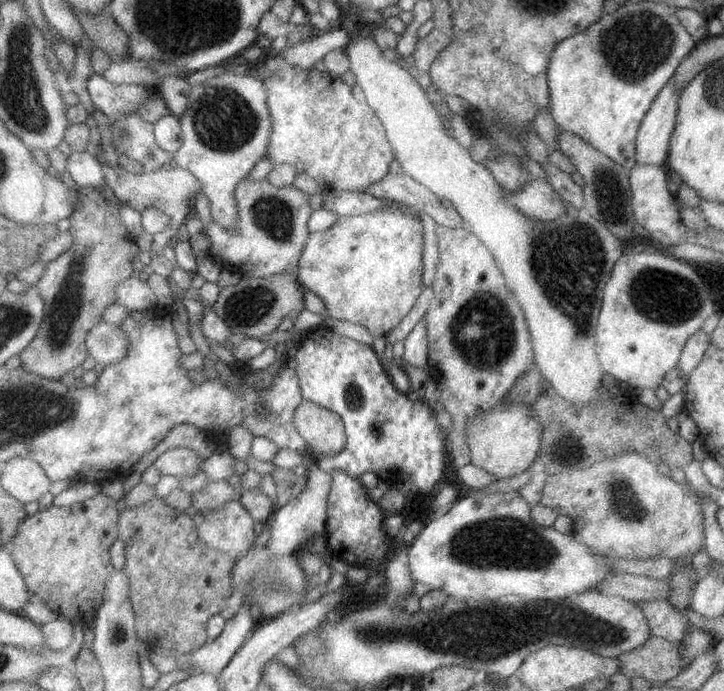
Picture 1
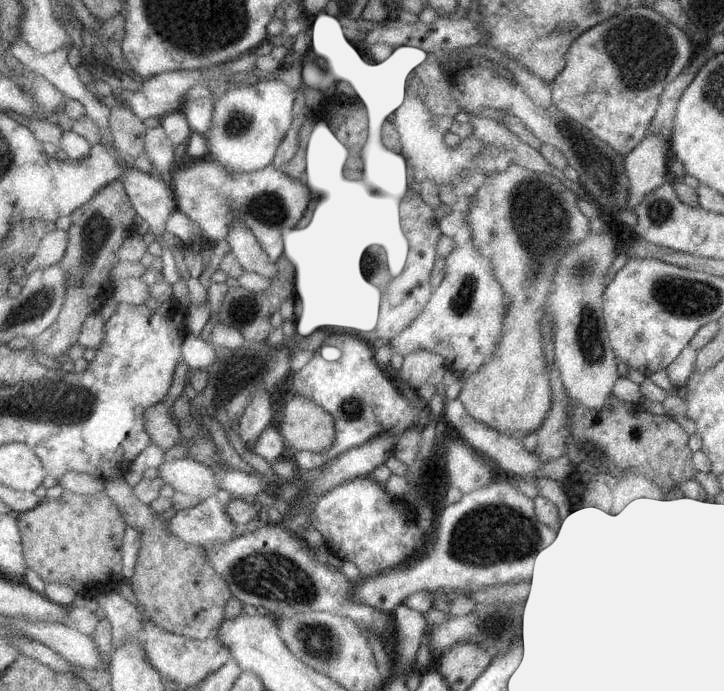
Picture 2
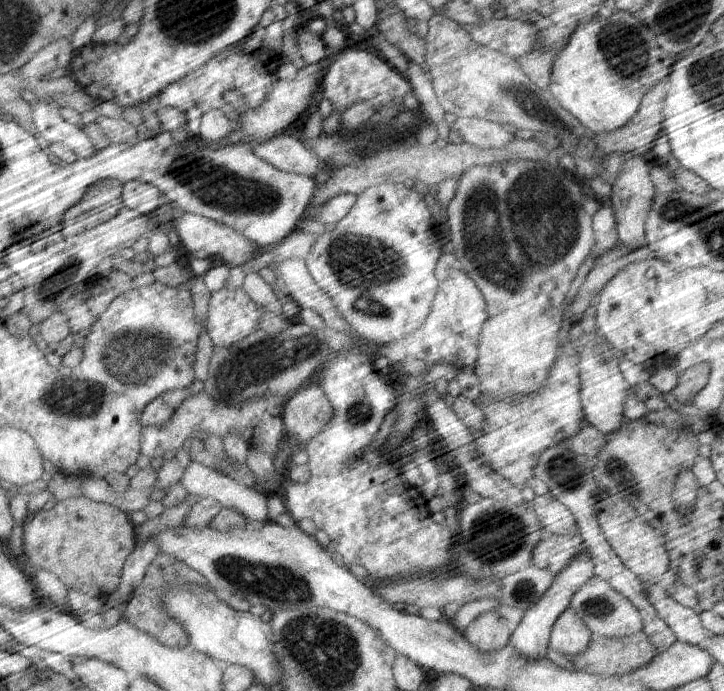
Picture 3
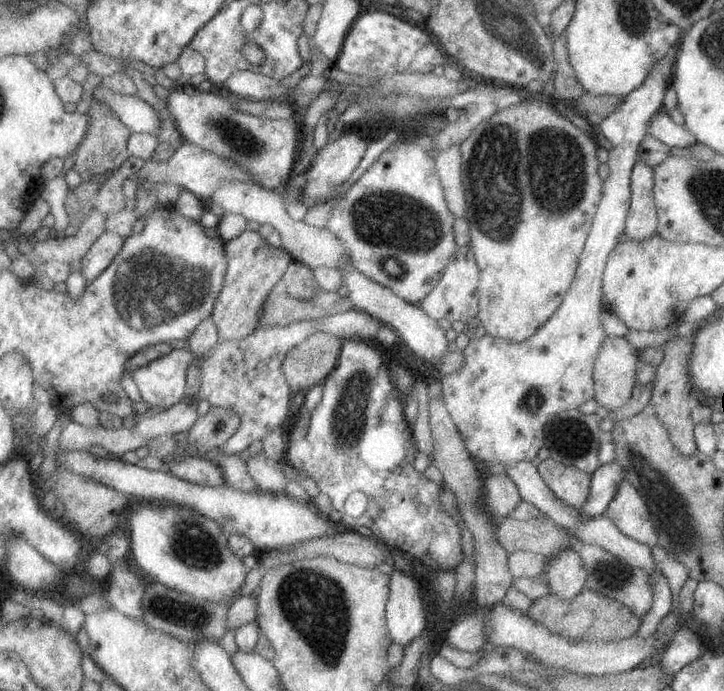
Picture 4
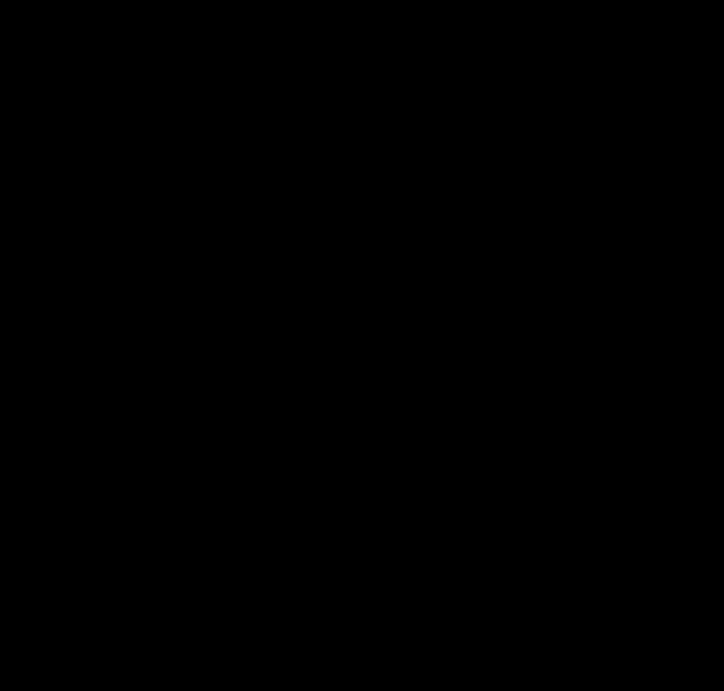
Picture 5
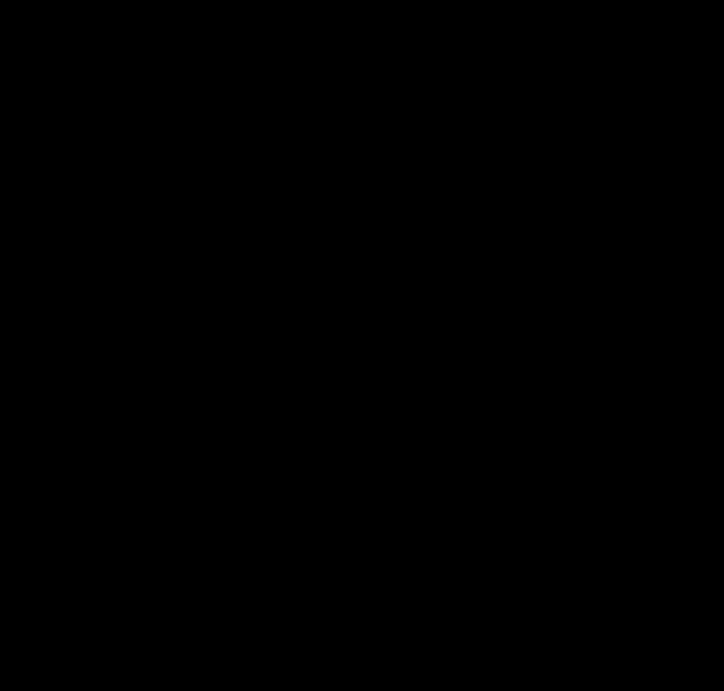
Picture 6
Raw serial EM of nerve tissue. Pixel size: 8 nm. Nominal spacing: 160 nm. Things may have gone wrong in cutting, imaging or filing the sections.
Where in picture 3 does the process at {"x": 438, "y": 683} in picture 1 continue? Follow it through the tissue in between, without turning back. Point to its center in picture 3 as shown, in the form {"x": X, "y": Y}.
{"x": 489, "y": 632}

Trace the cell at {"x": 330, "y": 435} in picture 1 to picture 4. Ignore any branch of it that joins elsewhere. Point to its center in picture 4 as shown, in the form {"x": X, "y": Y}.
{"x": 307, "y": 364}

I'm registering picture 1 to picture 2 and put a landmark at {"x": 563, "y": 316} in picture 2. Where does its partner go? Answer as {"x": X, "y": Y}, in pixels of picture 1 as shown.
{"x": 560, "y": 323}

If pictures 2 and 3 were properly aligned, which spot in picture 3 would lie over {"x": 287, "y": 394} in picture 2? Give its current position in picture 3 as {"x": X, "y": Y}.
{"x": 291, "y": 392}

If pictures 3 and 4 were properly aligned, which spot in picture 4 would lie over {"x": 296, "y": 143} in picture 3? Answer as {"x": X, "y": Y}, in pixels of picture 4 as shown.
{"x": 306, "y": 98}

